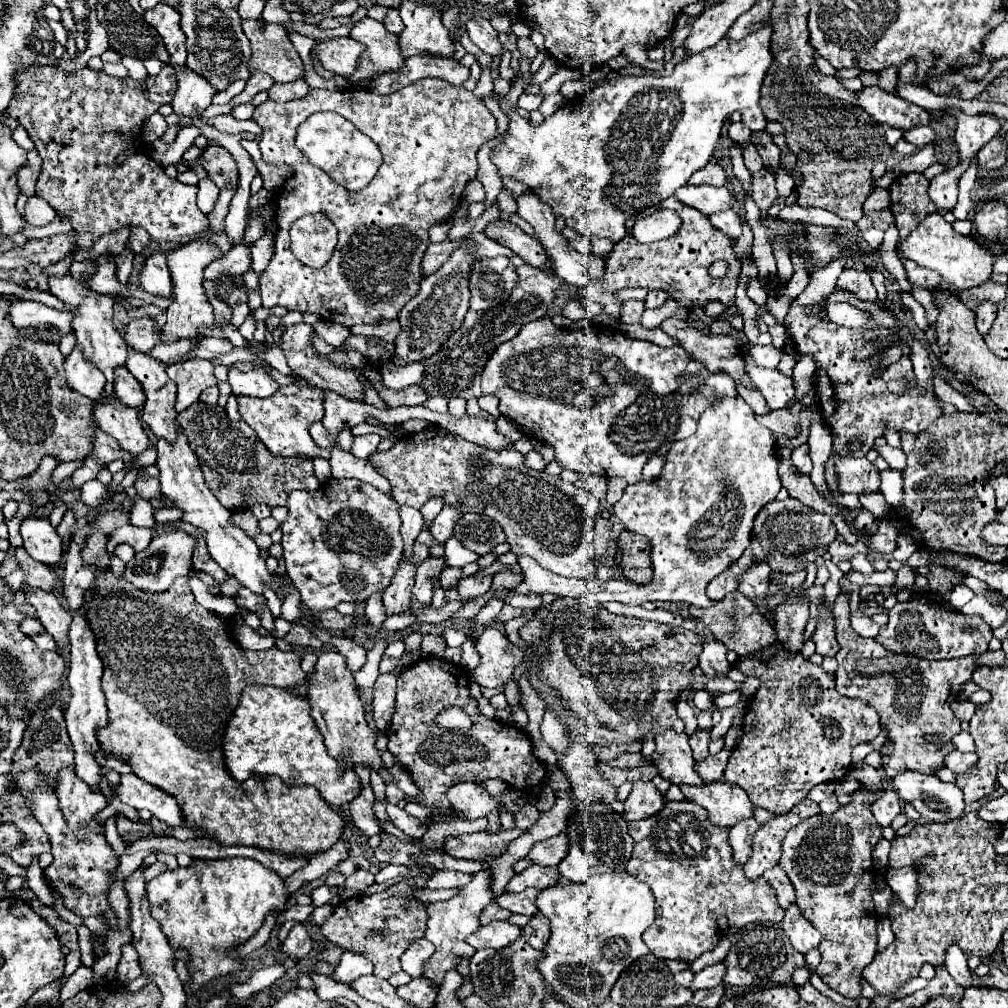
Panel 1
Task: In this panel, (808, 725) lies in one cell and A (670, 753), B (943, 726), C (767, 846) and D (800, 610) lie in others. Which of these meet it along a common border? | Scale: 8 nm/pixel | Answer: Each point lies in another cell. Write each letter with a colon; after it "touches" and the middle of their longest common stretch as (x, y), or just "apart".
A: apart
B: touches (858, 699)
C: touches (792, 807)
D: touches (789, 652)

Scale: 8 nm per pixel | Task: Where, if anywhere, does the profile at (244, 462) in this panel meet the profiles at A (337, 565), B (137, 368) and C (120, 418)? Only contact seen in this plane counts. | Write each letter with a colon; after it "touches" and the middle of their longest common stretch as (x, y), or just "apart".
A: touches (301, 489)
B: touches (177, 420)
C: apart

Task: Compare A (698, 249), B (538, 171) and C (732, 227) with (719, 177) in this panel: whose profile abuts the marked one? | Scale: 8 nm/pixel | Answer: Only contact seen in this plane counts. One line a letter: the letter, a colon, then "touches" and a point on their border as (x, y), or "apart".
A: apart
B: touches (698, 169)
C: apart

